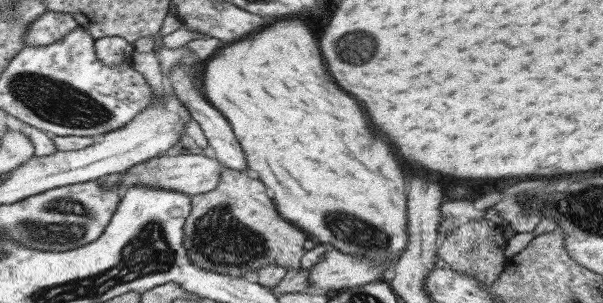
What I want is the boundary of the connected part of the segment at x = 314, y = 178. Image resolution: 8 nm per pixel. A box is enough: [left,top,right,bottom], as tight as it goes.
[203,18,407,280]

